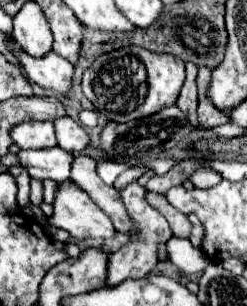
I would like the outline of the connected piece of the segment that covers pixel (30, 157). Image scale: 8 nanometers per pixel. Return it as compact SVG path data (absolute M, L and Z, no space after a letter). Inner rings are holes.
M59 146L19 152L19 164L27 168L29 176L35 180L45 180L45 178L51 178L55 182L67 180L71 170L71 158L73 156Z

